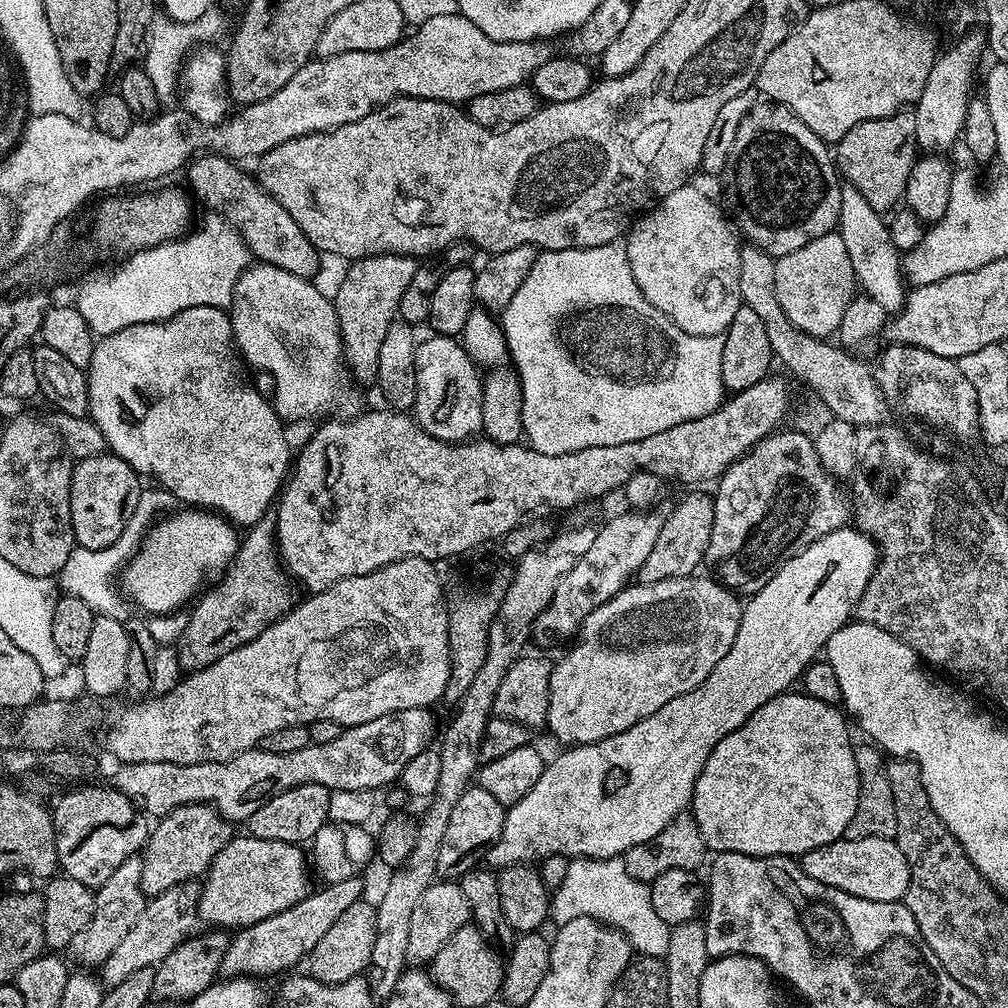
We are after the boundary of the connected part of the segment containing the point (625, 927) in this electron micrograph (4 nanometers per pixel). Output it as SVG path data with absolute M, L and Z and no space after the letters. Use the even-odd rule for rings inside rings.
M589 856L569 859L569 869L562 884L551 893L550 916L557 925L574 918L589 916L624 933L628 943L641 956L663 957L669 946L671 927L658 918L654 902L650 902L650 887L645 881L630 878L623 859L611 856L595 860Z

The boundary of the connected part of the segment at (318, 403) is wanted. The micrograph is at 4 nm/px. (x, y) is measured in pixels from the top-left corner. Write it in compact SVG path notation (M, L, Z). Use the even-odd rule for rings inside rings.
M256 262L240 275L232 291L232 339L251 367L272 375L274 407L285 422L315 416L351 418L362 408L344 363L335 303L314 285L278 266Z

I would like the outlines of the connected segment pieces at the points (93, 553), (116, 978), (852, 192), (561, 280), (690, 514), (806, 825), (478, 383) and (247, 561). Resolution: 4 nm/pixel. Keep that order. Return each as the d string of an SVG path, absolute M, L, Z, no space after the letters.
M159 486L145 487L138 498L138 506L134 506L134 514L126 522L126 530L110 546L102 550L90 550L89 548L75 547L72 549L70 558L66 558L66 566L58 574L58 588L65 596L82 598L90 610L101 616L110 616L117 611L116 607L120 604L120 592L116 589L116 574L120 567L128 559L135 557L141 551L150 529L157 523L159 512L167 510L174 504L174 497L171 492L164 491Z
M195 883L170 886L170 890L162 890L162 894L151 897L145 903L142 914L138 914L138 922L130 926L130 934L122 938L122 942L114 949L114 954L106 958L99 969L98 976L105 989L118 986L122 978L130 978L137 970L150 968L159 964L174 946L182 943L198 924L198 888Z
M841 187L842 206L838 231L842 242L846 242L846 254L850 254L850 266L854 266L856 283L863 295L871 297L885 308L888 314L895 314L904 305L906 277L902 271L902 253L892 245L888 226L882 224L880 213L875 212L862 198L857 188Z
M620 242L593 248L541 251L530 274L526 274L526 282L518 286L518 294L514 294L514 298L510 298L504 308L502 329L507 355L510 357L510 363L516 367L515 375L521 388L523 435L535 452L557 456L570 454L574 450L586 450L590 446L618 446L622 442L638 442L638 438L650 438L650 434L670 430L670 426L678 426L678 422L690 422L716 412L726 399L726 389L722 382L723 339L719 335L691 336L683 332L670 317L662 314L662 310L655 308L642 294L642 290L638 290L638 282L634 282L634 274L630 270L627 247Z
M692 490L689 496L684 496L672 508L672 513L668 512L664 517L664 525L658 534L654 548L646 557L641 568L636 572L635 579L641 584L653 584L654 582L666 582L670 578L682 578L683 576L693 575L697 571L696 568L701 563L705 563L708 554L708 543L710 542L710 534L714 526L714 499L704 492L696 492L700 490Z
M789 690L781 696L770 698L766 706L754 710L738 730L726 734L718 746L706 758L706 766L702 766L702 774L696 783L696 789L692 795L690 811L692 817L698 822L698 830L702 830L705 849L709 853L733 852L734 854L746 854L747 856L791 856L799 858L805 856L810 850L818 850L818 846L826 846L841 839L847 833L850 822L854 818L854 810L858 810L858 798L860 797L860 778L858 766L854 760L854 740L848 737L848 724L845 713L837 705L827 704L818 698L809 696L803 690Z
M439 334L429 335L429 340L421 339L416 345L416 381L418 382L418 394L411 411L414 419L426 434L430 434L439 440L445 440L447 444L467 442L481 431L482 406L484 385L482 383L481 369L476 361L468 356L467 350L459 339Z
M275 507L268 508L260 521L245 532L248 533L245 536L243 533L236 555L223 573L225 576L220 584L208 593L205 591L195 601L197 604L192 617L187 617L184 632L178 641L180 664L188 668L184 670L205 668L230 654L230 650L238 650L244 644L249 644L258 638L258 634L262 634L262 630L281 620L298 603L298 596L292 593L293 585L278 559Z

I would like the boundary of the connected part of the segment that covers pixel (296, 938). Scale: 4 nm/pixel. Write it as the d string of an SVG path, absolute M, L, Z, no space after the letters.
M359 875L352 876L342 882L324 884L320 889L309 891L302 902L274 914L249 928L241 928L229 939L228 949L222 958L221 973L225 977L235 978L246 976L261 978L270 972L280 972L283 968L292 968L296 963L303 961L308 953L318 946L318 941L365 895L364 884Z

